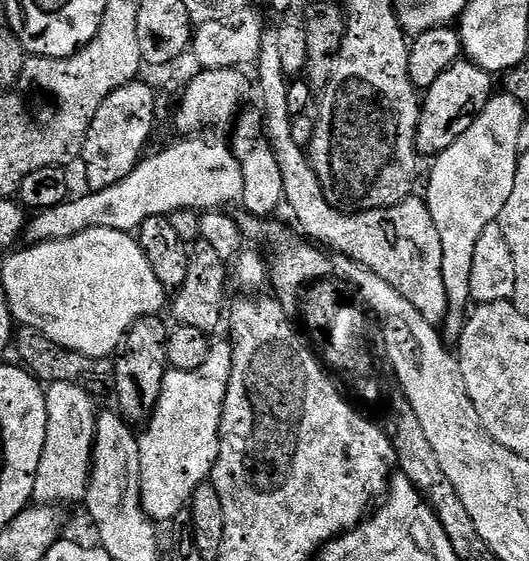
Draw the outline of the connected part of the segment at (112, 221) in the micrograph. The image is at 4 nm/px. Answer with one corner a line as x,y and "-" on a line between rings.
186,137
159,155
151,154
124,181
108,189
90,191
79,199
70,197
65,203
39,210
29,222
24,239
27,244
60,241
76,237
88,229
116,229
134,233
144,221
157,215
169,217
178,210
205,213
225,208
225,203
237,204
242,197
244,177
241,165
226,143
209,143
206,137

